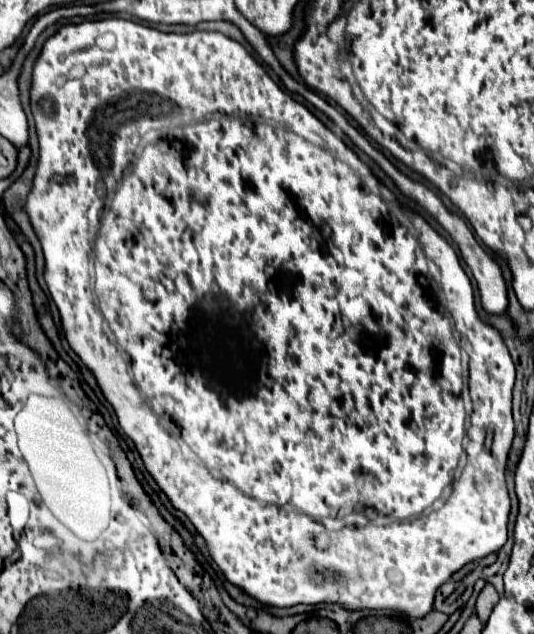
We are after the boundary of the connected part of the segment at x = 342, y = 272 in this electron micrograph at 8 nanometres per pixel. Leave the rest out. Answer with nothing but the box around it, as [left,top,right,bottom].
[26,18,516,618]

